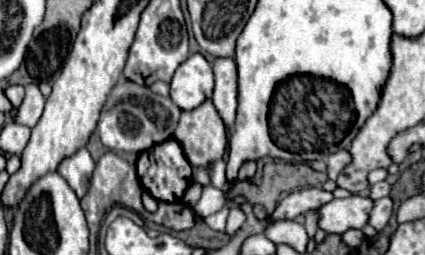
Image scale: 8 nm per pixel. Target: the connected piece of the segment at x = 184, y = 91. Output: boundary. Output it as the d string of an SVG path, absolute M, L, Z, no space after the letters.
M202 53L190 55L176 69L174 79L170 83L170 97L184 111L200 107L206 99L212 97L212 91L214 91L212 67Z

